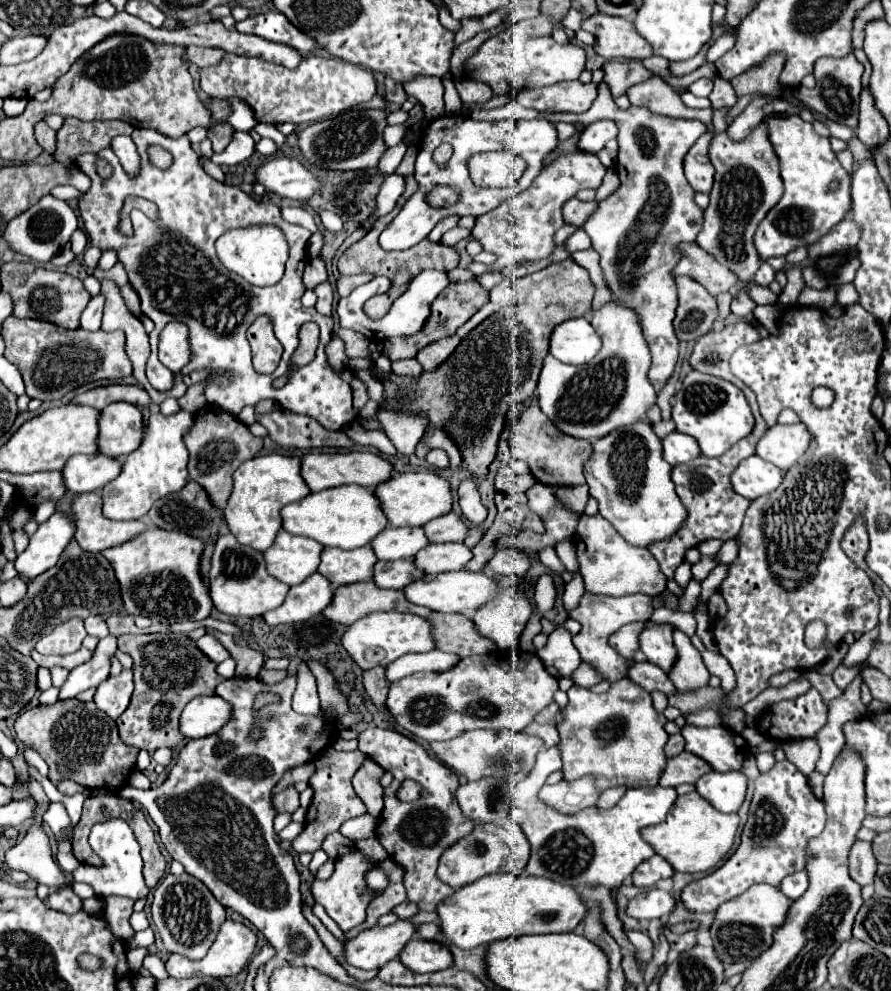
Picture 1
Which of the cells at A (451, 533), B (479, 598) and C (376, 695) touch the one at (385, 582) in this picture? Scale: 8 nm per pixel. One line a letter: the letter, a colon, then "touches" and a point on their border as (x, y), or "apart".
A: apart
B: touches (411, 581)
C: apart

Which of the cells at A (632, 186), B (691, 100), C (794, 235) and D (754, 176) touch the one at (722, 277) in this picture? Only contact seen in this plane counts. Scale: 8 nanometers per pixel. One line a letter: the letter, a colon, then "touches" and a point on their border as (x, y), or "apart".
A: touches (682, 255)
B: apart
C: apart
D: touches (718, 260)

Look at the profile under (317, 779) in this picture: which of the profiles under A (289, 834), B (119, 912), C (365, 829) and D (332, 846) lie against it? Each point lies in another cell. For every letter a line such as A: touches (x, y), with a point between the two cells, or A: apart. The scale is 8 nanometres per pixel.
A: touches (299, 833)
B: apart
C: touches (349, 819)
D: touches (326, 836)

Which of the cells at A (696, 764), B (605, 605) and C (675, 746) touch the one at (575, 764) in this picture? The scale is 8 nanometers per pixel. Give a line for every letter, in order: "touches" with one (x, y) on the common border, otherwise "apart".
A: touches (663, 771)
B: touches (619, 679)
C: touches (664, 746)

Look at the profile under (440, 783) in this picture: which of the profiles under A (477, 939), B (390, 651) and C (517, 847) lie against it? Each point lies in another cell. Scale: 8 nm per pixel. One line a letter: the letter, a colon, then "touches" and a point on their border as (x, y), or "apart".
A: touches (443, 899)
B: apart
C: touches (439, 859)

